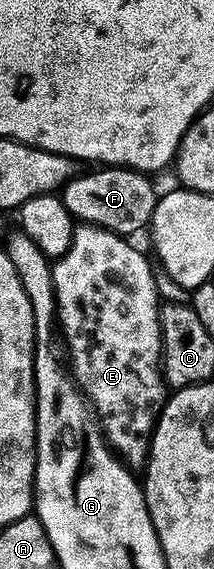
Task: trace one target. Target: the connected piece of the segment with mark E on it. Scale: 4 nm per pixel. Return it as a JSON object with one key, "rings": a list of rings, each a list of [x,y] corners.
{"rings":[[[91,225],[77,226],[76,236],[70,250],[64,254],[63,259],[53,266],[54,289],[56,290],[56,318],[58,320],[58,331],[66,344],[66,355],[70,360],[70,374],[76,380],[84,396],[92,404],[97,416],[102,420],[104,434],[108,436],[108,444],[112,450],[128,464],[133,472],[140,473],[148,466],[148,453],[152,450],[152,434],[155,432],[156,424],[160,421],[165,403],[170,398],[170,388],[164,382],[164,338],[162,337],[162,325],[160,324],[160,313],[162,300],[160,289],[156,285],[157,272],[152,271],[148,259],[135,247],[135,242],[129,241],[123,235],[115,235],[113,231],[107,231],[101,227]]]}

